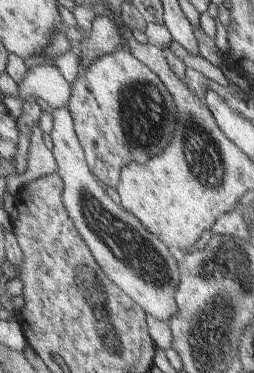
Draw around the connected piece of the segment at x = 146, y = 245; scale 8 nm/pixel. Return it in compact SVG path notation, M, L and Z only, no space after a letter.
M69 106L63 109L53 108L52 114L52 150L58 161L57 172L64 181L64 204L74 221L78 237L81 237L109 281L115 282L148 315L168 321L175 315L176 307L172 295L179 283L179 257L161 243L157 236L151 235L133 214L107 196L105 189L86 164L83 150L75 135L74 119Z

